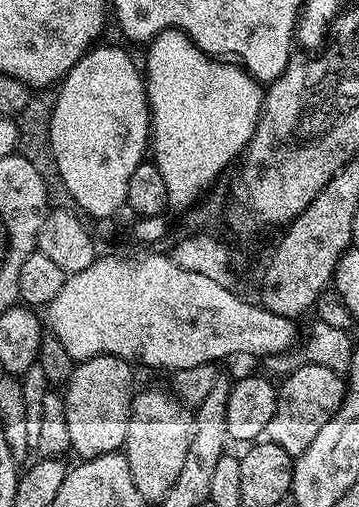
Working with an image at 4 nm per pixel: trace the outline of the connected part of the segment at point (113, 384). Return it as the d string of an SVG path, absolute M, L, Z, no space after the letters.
M97 355L91 359L81 360L75 366L74 372L64 387L66 424L73 454L82 455L78 457L83 460L94 459L98 455L118 451L125 444L126 430L130 420L130 405L136 394L133 370L135 371L135 368L127 360L115 355Z

